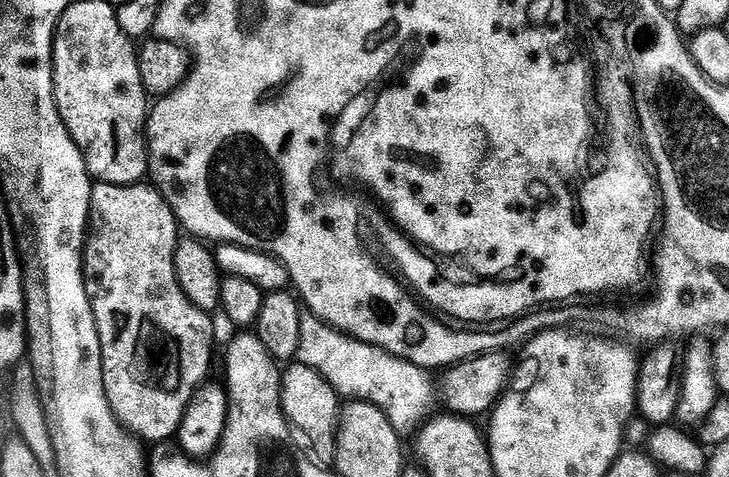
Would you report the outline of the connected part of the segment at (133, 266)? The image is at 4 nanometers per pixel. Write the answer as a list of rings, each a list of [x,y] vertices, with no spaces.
[[[97,183],[92,189],[92,210],[90,213],[90,227],[86,233],[84,245],[84,285],[86,294],[92,303],[94,322],[100,339],[102,350],[102,370],[104,371],[104,389],[108,395],[110,406],[116,412],[120,423],[130,429],[141,441],[168,442],[179,433],[180,423],[184,417],[186,406],[192,401],[196,389],[209,379],[208,367],[212,364],[212,343],[216,336],[212,333],[213,317],[203,312],[198,306],[186,298],[182,286],[176,280],[174,270],[174,254],[178,239],[178,221],[172,213],[172,207],[164,201],[164,196],[151,183],[138,184],[101,184]]]

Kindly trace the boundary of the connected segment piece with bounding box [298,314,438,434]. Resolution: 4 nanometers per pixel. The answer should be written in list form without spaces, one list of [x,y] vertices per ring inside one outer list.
[[[311,314],[301,315],[301,345],[305,349],[320,348],[320,352],[301,351],[299,363],[310,366],[330,382],[330,386],[344,398],[369,400],[381,408],[394,430],[401,434],[415,433],[433,415],[432,407],[438,400],[438,388],[432,385],[433,373],[419,368],[408,360],[390,354],[385,348],[356,340],[348,333],[333,328]]]

